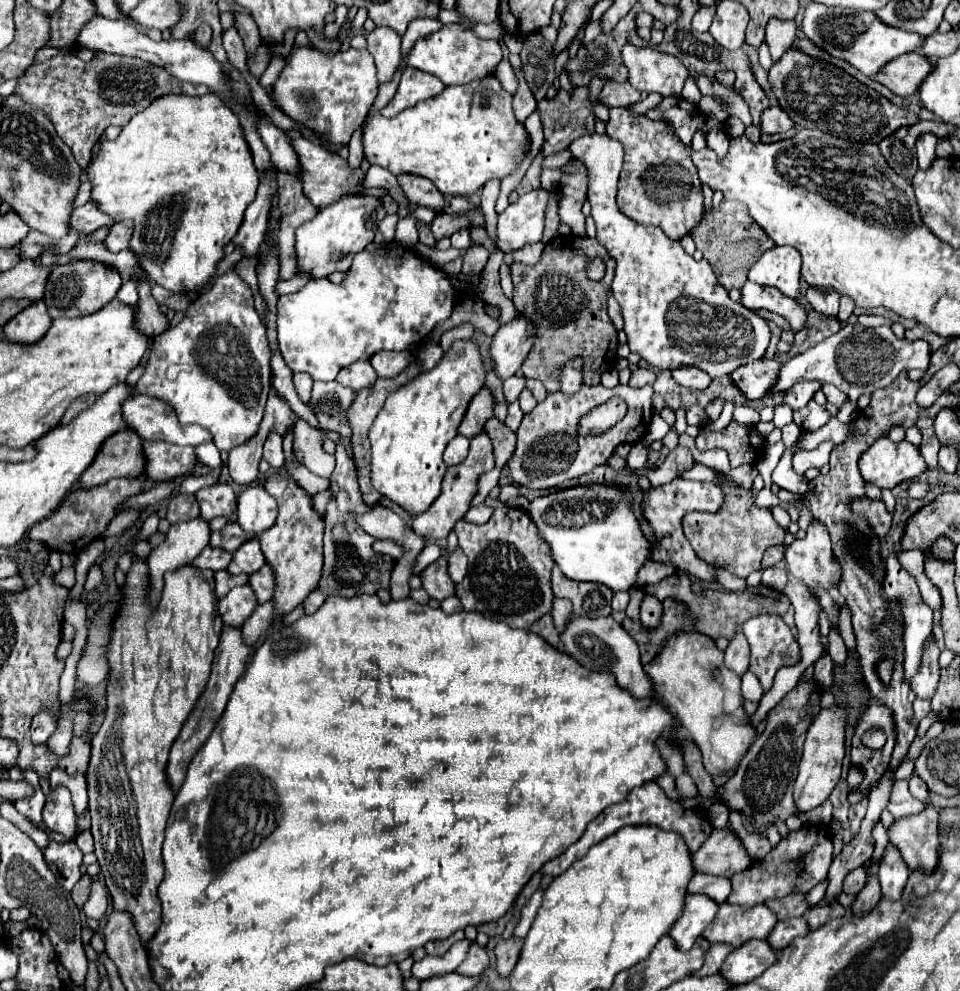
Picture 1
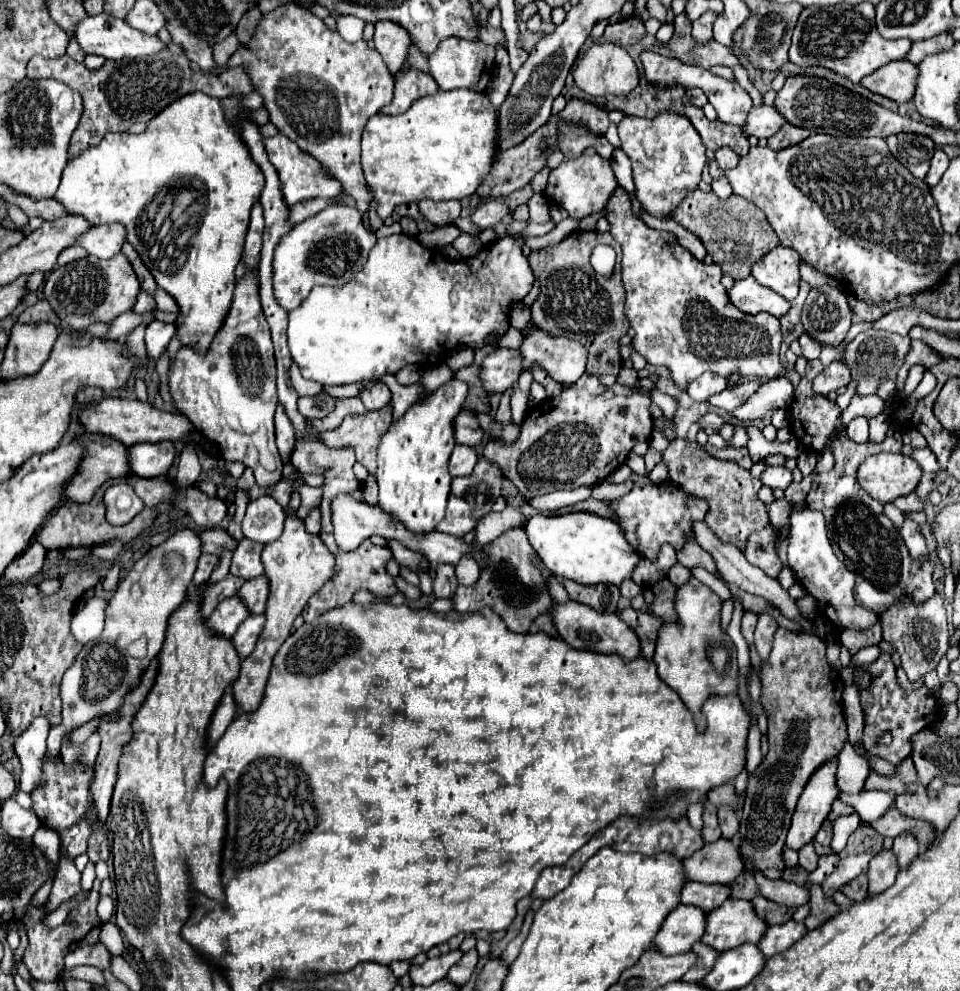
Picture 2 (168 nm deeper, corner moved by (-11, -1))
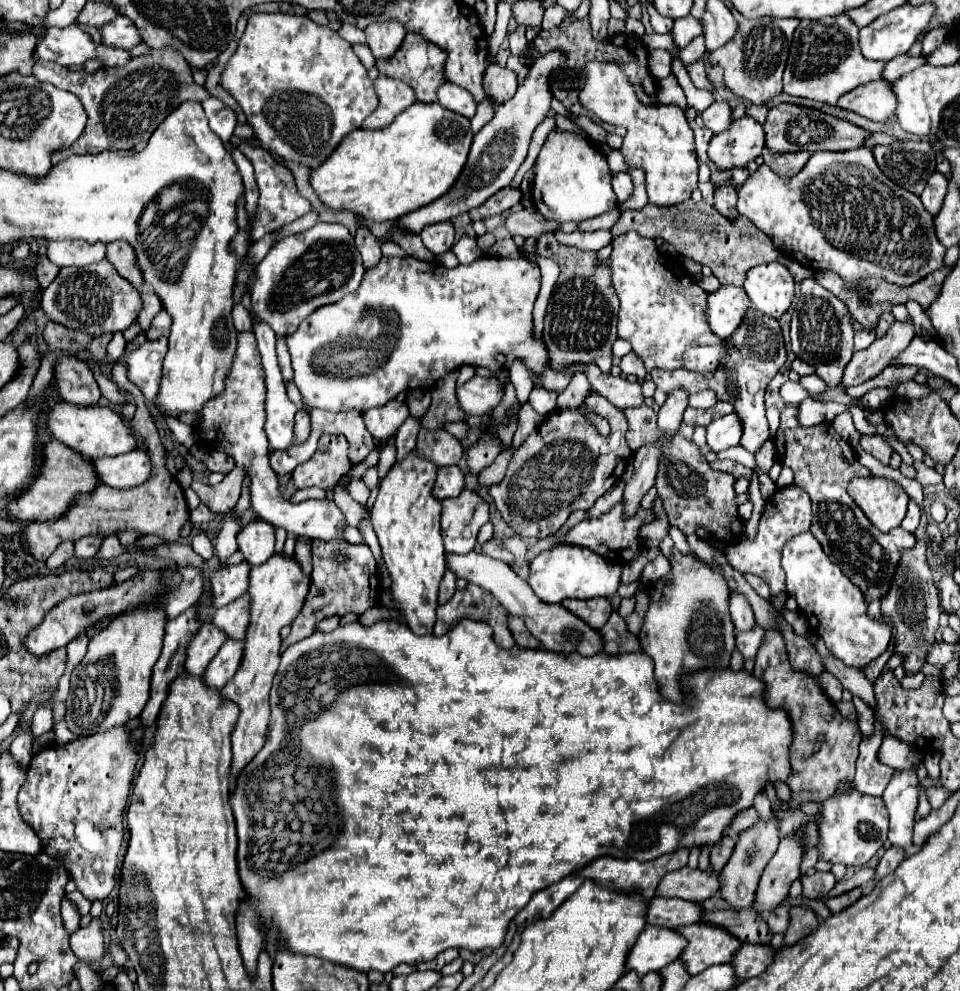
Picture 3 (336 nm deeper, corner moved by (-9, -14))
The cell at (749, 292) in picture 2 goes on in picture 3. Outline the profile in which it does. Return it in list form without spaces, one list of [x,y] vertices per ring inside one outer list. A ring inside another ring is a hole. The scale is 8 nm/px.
[[[720,285],[720,289],[706,299],[704,317],[710,331],[716,337],[726,339],[726,335],[730,335],[730,331],[742,321],[742,311],[746,311],[746,307],[750,307],[750,301],[740,287]]]

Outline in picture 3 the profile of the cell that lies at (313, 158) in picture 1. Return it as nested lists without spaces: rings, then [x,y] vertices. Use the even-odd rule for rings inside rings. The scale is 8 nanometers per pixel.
[[[240,143],[238,149],[240,149],[240,151],[246,155],[246,159],[254,165],[256,185],[258,185],[258,191],[260,191],[258,209],[256,209],[256,213],[252,215],[252,229],[250,229],[250,237],[252,237],[254,241],[262,239],[266,233],[272,233],[272,231],[280,229],[280,227],[286,225],[286,223],[296,221],[298,217],[302,217],[304,213],[308,213],[308,211],[312,209],[312,207],[310,207],[310,201],[306,201],[304,197],[298,195],[292,173],[290,173],[284,165],[276,163],[266,149],[254,147],[254,145],[248,145],[248,143]]]

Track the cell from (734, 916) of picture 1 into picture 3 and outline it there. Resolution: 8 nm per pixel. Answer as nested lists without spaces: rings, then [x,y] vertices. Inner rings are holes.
[[[694,923],[686,927],[678,927],[676,933],[680,933],[688,945],[680,953],[680,961],[684,963],[686,971],[690,975],[698,975],[710,965],[730,963],[734,951],[742,943],[734,943],[730,935],[724,931],[718,931],[718,927],[706,927],[706,923]]]

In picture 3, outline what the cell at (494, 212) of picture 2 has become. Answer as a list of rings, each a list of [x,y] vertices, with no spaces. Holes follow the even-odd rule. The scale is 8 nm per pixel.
[[[522,209],[508,217],[506,229],[512,235],[520,235],[520,237],[540,237],[544,233],[556,233],[560,225],[556,221],[542,217],[542,213],[536,209]]]

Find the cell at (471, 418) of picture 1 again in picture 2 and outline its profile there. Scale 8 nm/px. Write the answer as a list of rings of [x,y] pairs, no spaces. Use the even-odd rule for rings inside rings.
[[[462,410],[460,418],[456,418],[456,442],[466,446],[476,446],[484,438],[484,430],[480,428],[478,416],[472,410]]]

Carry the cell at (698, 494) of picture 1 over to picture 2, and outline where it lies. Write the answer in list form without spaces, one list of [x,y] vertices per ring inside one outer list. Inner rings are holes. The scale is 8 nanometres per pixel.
[[[672,482],[650,486],[634,484],[630,494],[612,500],[612,510],[620,526],[624,526],[626,538],[636,548],[636,552],[654,562],[664,544],[670,544],[680,552],[688,540],[696,538],[692,524],[704,520],[708,512],[708,500],[696,498]]]

